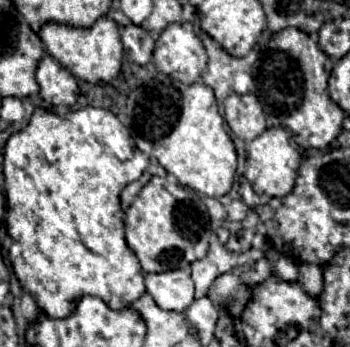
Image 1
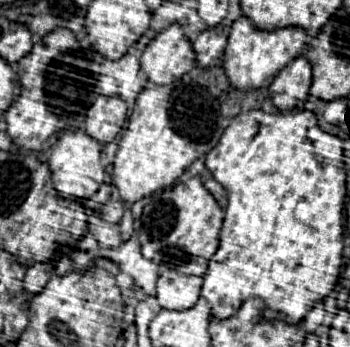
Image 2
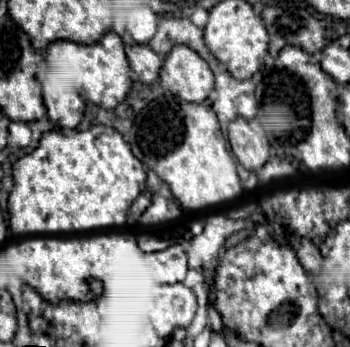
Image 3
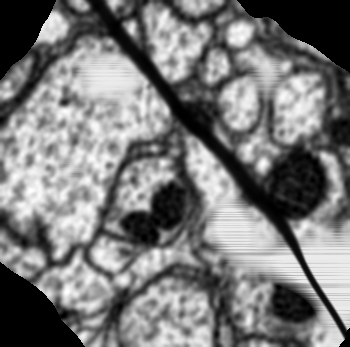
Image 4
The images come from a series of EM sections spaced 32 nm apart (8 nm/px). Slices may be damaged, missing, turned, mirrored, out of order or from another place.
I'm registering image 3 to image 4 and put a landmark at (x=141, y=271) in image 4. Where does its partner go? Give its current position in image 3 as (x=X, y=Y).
(x=201, y=261)

